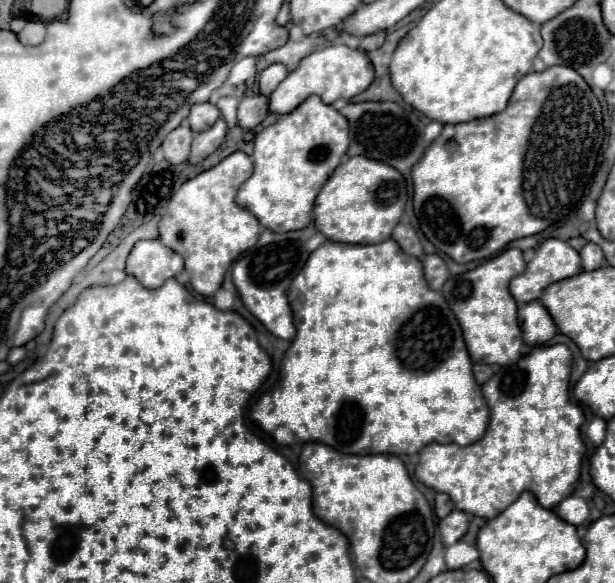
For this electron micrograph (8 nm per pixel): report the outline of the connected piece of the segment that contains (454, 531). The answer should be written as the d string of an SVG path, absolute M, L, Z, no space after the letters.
M453 510L439 522L439 532L445 546L455 544L467 532L467 514L461 510Z

